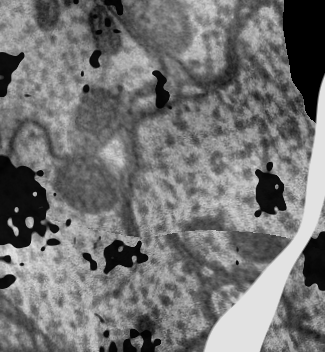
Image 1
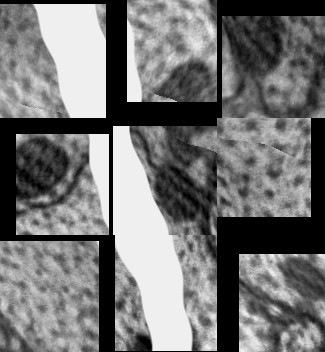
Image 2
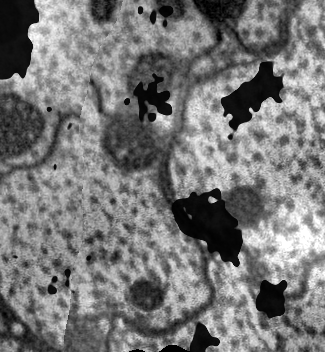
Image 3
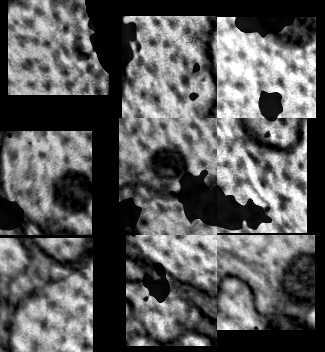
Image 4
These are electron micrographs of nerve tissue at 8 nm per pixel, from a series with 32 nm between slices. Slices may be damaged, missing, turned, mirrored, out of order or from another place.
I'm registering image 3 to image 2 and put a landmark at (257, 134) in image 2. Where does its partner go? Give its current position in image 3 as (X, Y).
(267, 105)

